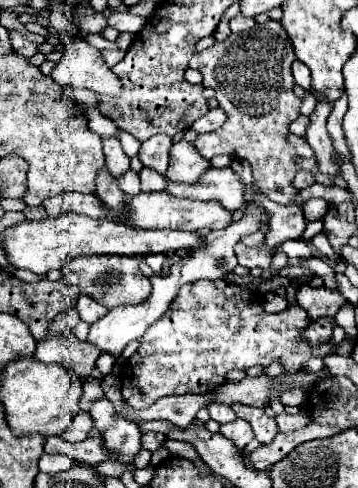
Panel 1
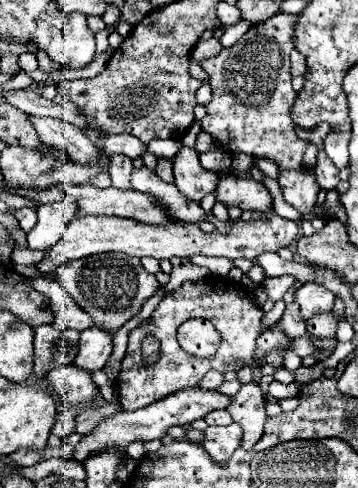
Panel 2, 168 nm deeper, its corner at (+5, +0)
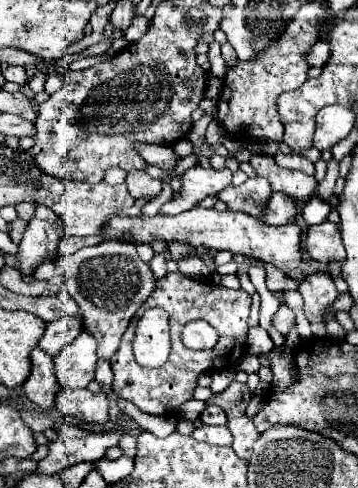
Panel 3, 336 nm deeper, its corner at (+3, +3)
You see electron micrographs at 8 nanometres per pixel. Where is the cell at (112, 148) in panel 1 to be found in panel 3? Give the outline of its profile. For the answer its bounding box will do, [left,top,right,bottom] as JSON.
[127,171,163,199]

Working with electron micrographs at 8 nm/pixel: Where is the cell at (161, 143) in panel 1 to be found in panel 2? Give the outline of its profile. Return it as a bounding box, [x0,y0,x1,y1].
[147,138,183,158]

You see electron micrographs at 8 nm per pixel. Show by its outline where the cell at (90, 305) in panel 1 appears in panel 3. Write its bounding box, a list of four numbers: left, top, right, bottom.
[39,317,81,357]

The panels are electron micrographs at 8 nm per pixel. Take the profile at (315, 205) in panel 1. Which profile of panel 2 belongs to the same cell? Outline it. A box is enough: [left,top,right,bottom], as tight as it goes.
[279,170,319,214]

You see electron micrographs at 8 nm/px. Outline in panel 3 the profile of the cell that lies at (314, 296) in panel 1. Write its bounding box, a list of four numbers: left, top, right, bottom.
[299,273,339,337]

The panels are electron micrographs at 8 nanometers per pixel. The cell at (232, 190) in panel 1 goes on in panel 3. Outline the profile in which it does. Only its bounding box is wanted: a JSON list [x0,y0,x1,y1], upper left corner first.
[263,193,297,225]

